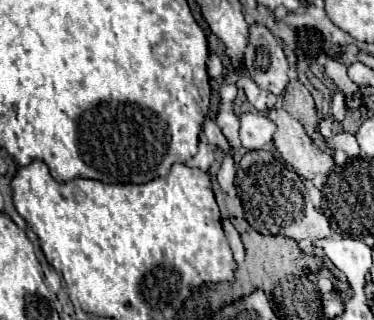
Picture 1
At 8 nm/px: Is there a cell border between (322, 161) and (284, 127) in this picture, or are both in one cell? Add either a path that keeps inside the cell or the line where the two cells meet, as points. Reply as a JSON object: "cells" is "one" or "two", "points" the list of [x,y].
{"cells":"one","points":[[293,141]]}

